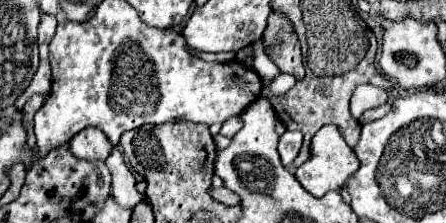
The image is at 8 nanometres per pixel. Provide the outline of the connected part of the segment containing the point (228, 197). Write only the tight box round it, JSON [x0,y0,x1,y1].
[212,188,240,206]

